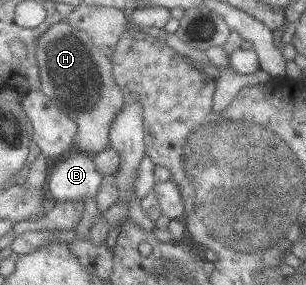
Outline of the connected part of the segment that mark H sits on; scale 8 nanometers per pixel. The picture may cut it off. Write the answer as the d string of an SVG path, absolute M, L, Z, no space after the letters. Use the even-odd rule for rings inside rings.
M62 20L38 37L36 59L40 67L41 90L78 126L75 138L78 149L96 154L111 144L114 120L127 102L122 88L114 78L112 59L92 40L87 30Z

